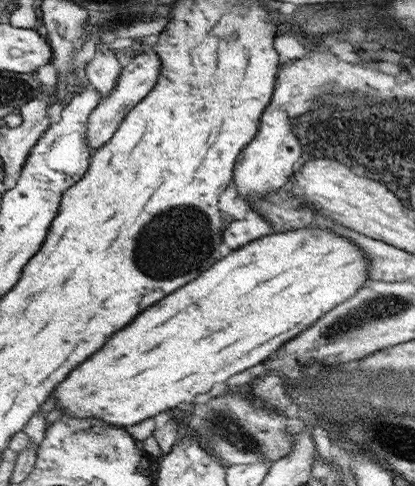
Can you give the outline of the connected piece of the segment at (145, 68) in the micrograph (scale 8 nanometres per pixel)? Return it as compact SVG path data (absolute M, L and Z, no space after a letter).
M154 53L152 55L136 55L130 63L121 67L119 81L114 85L114 89L104 97L104 101L99 103L87 117L85 138L90 151L104 145L114 135L118 124L126 113L154 88L159 69L160 60Z

